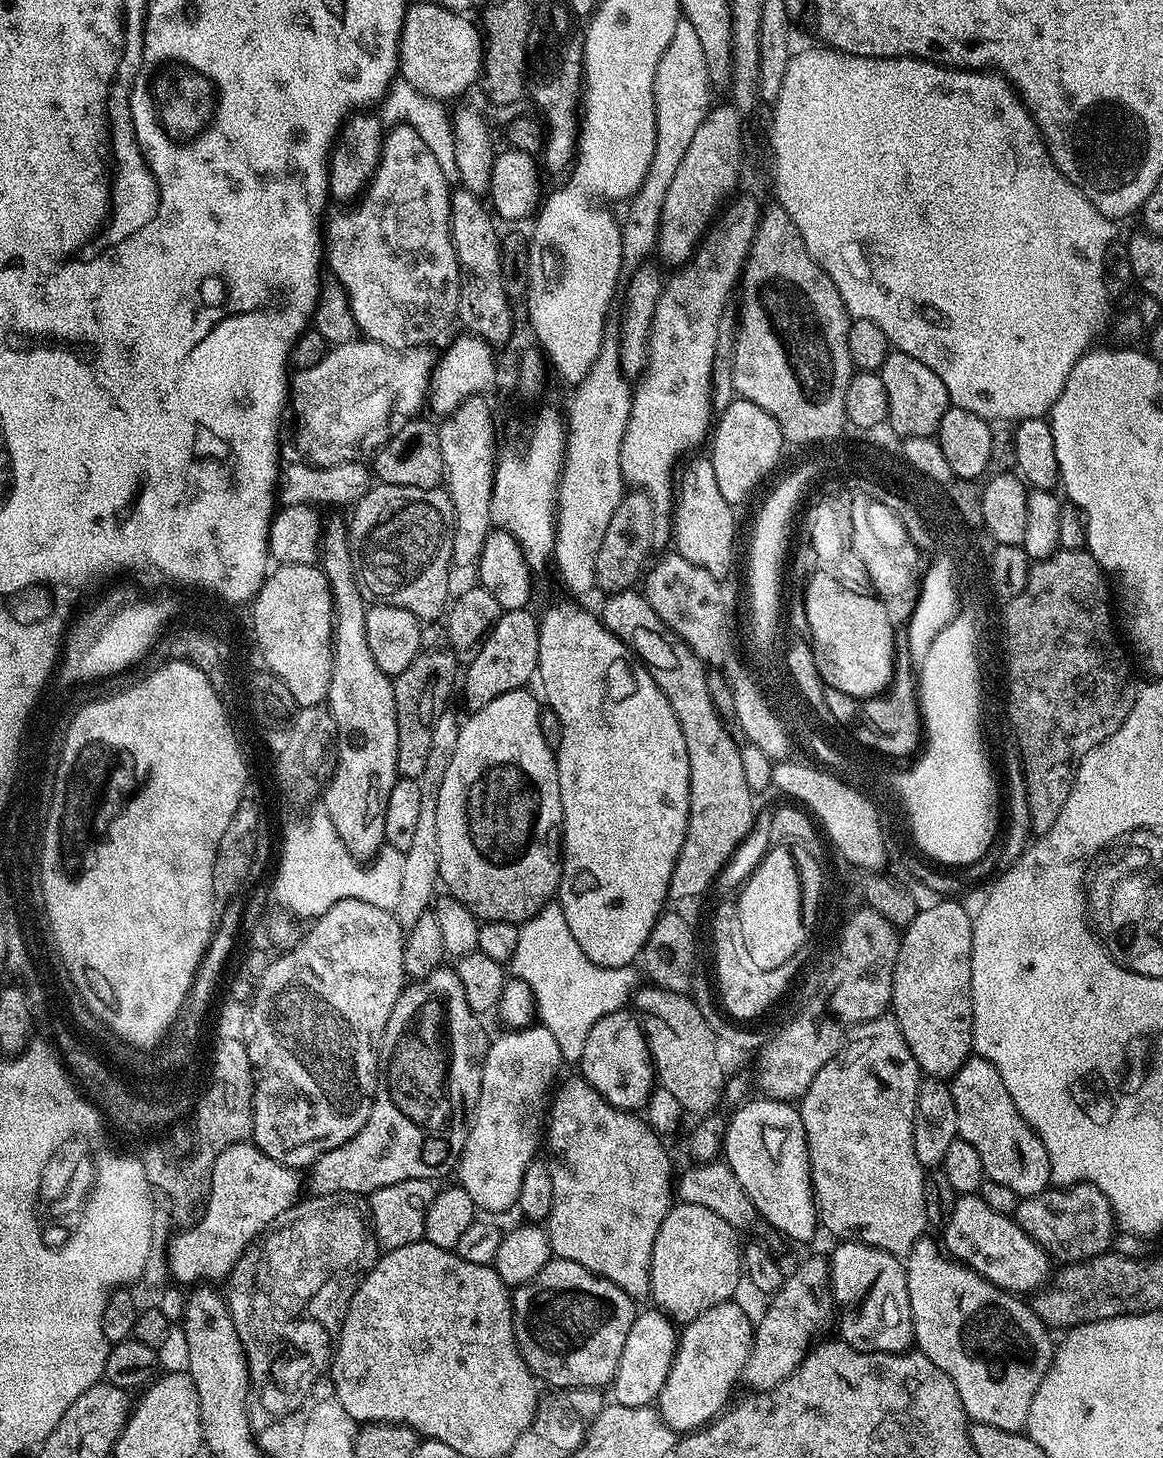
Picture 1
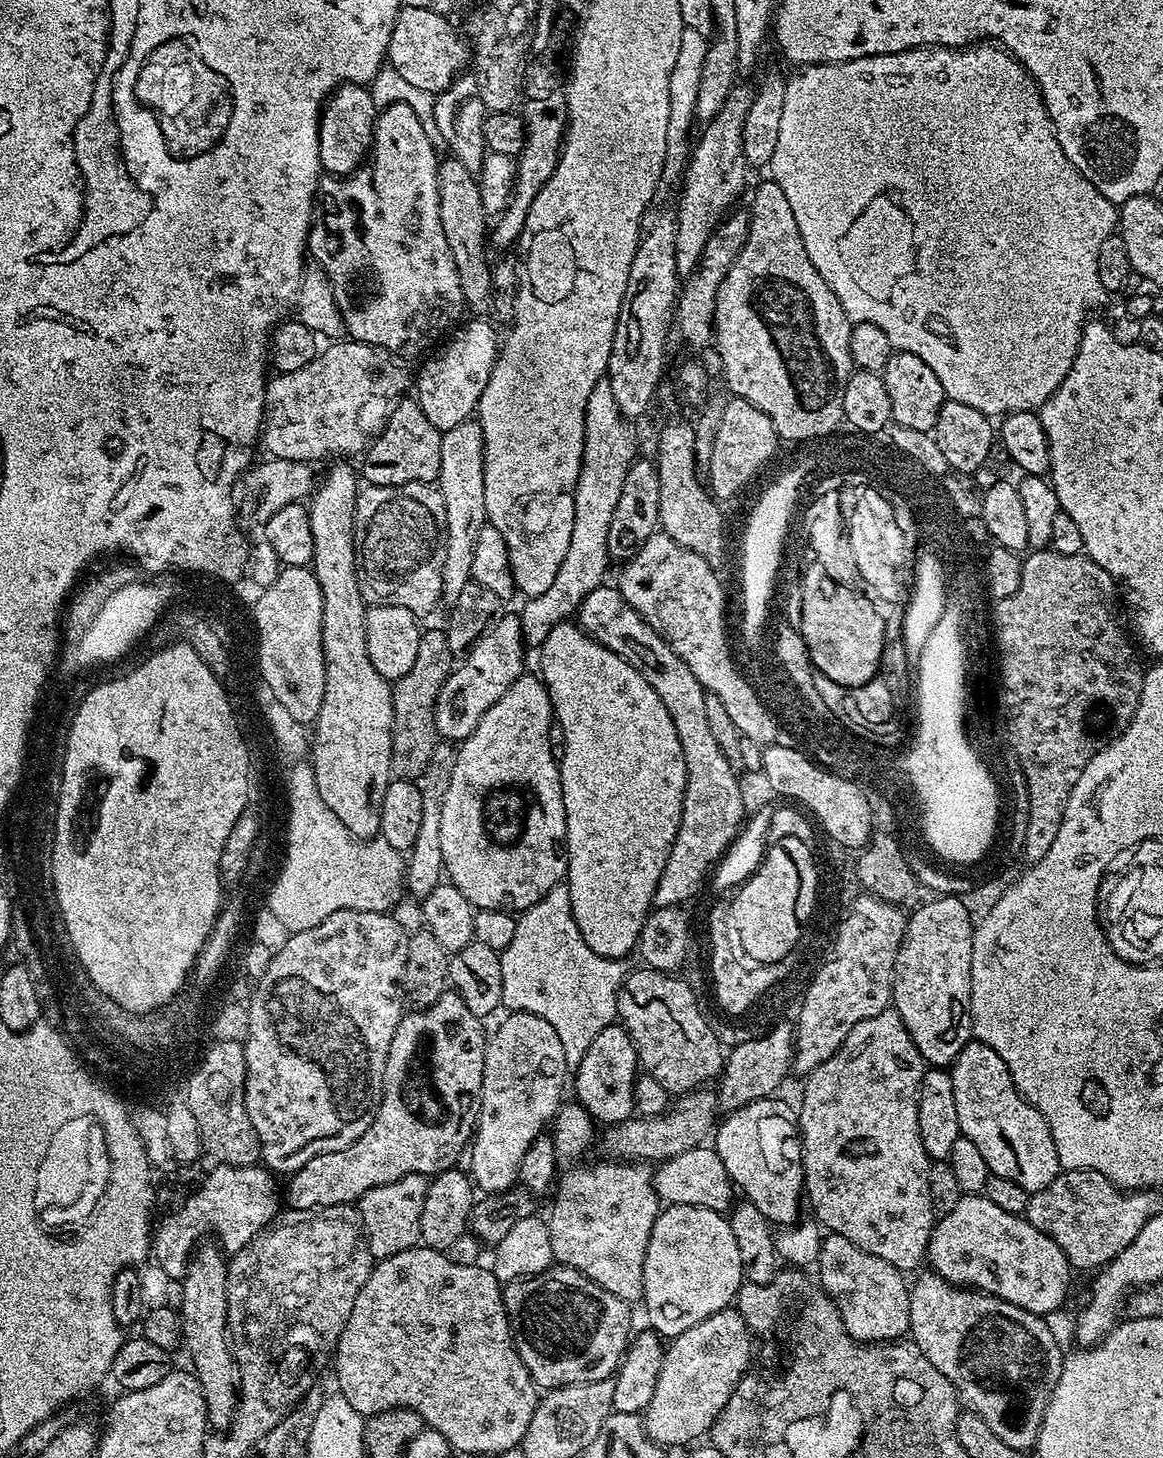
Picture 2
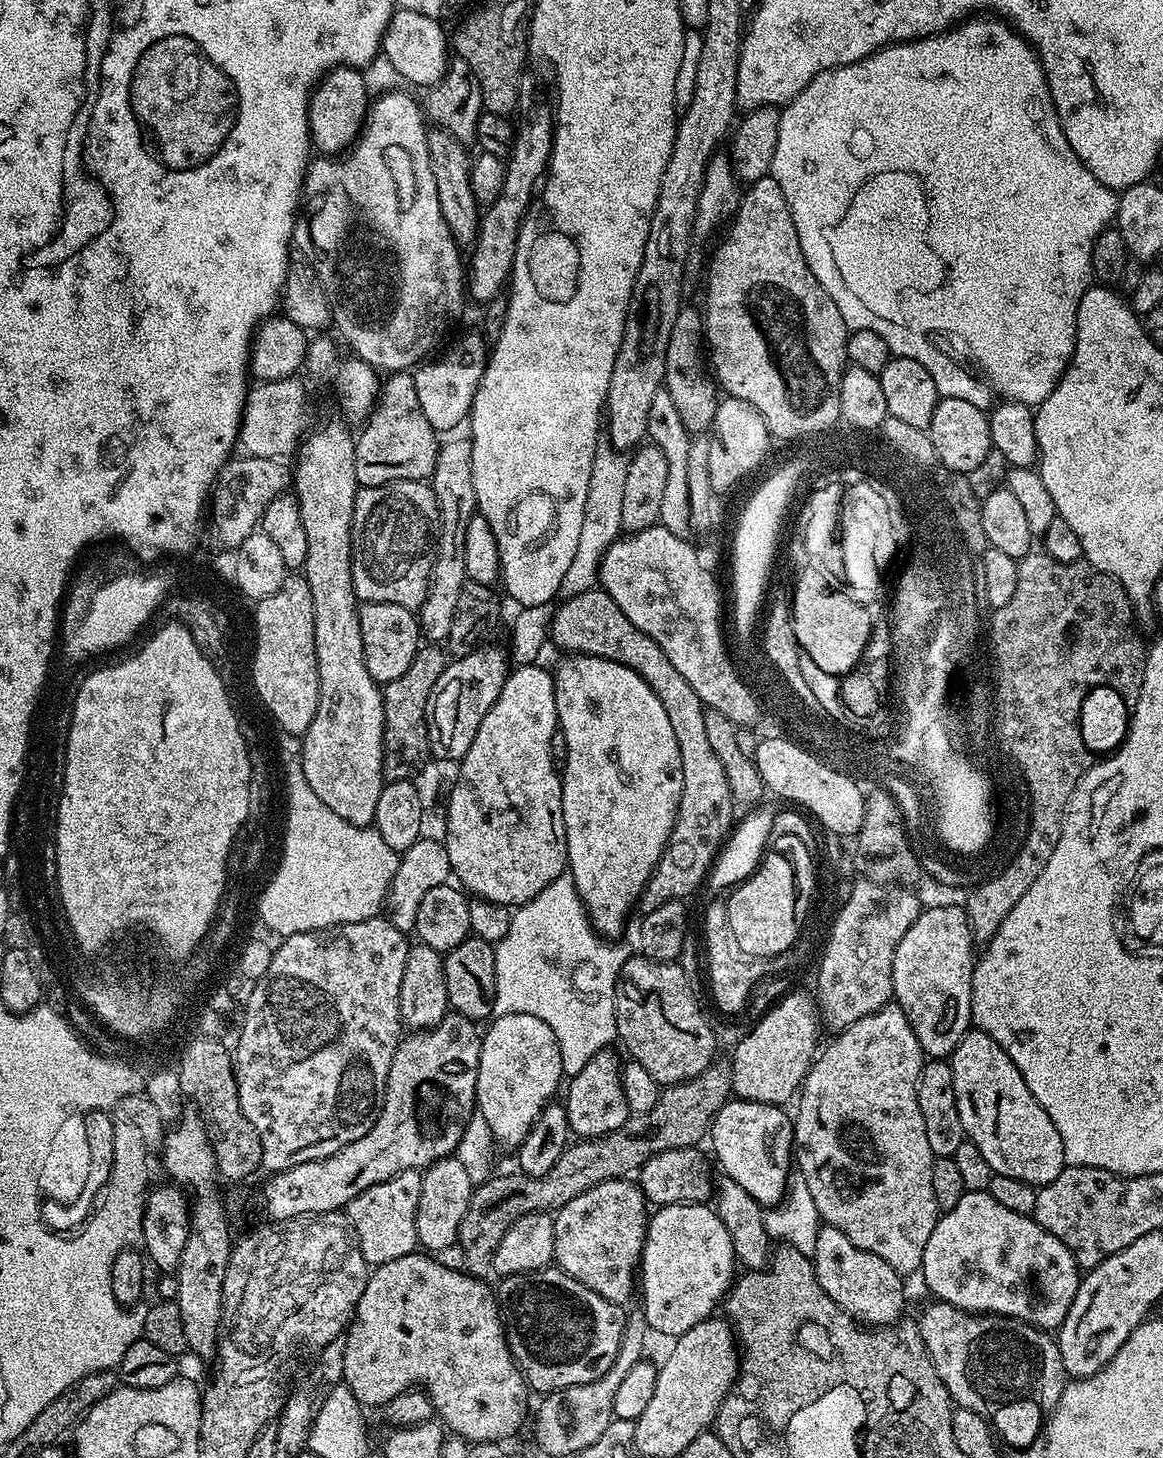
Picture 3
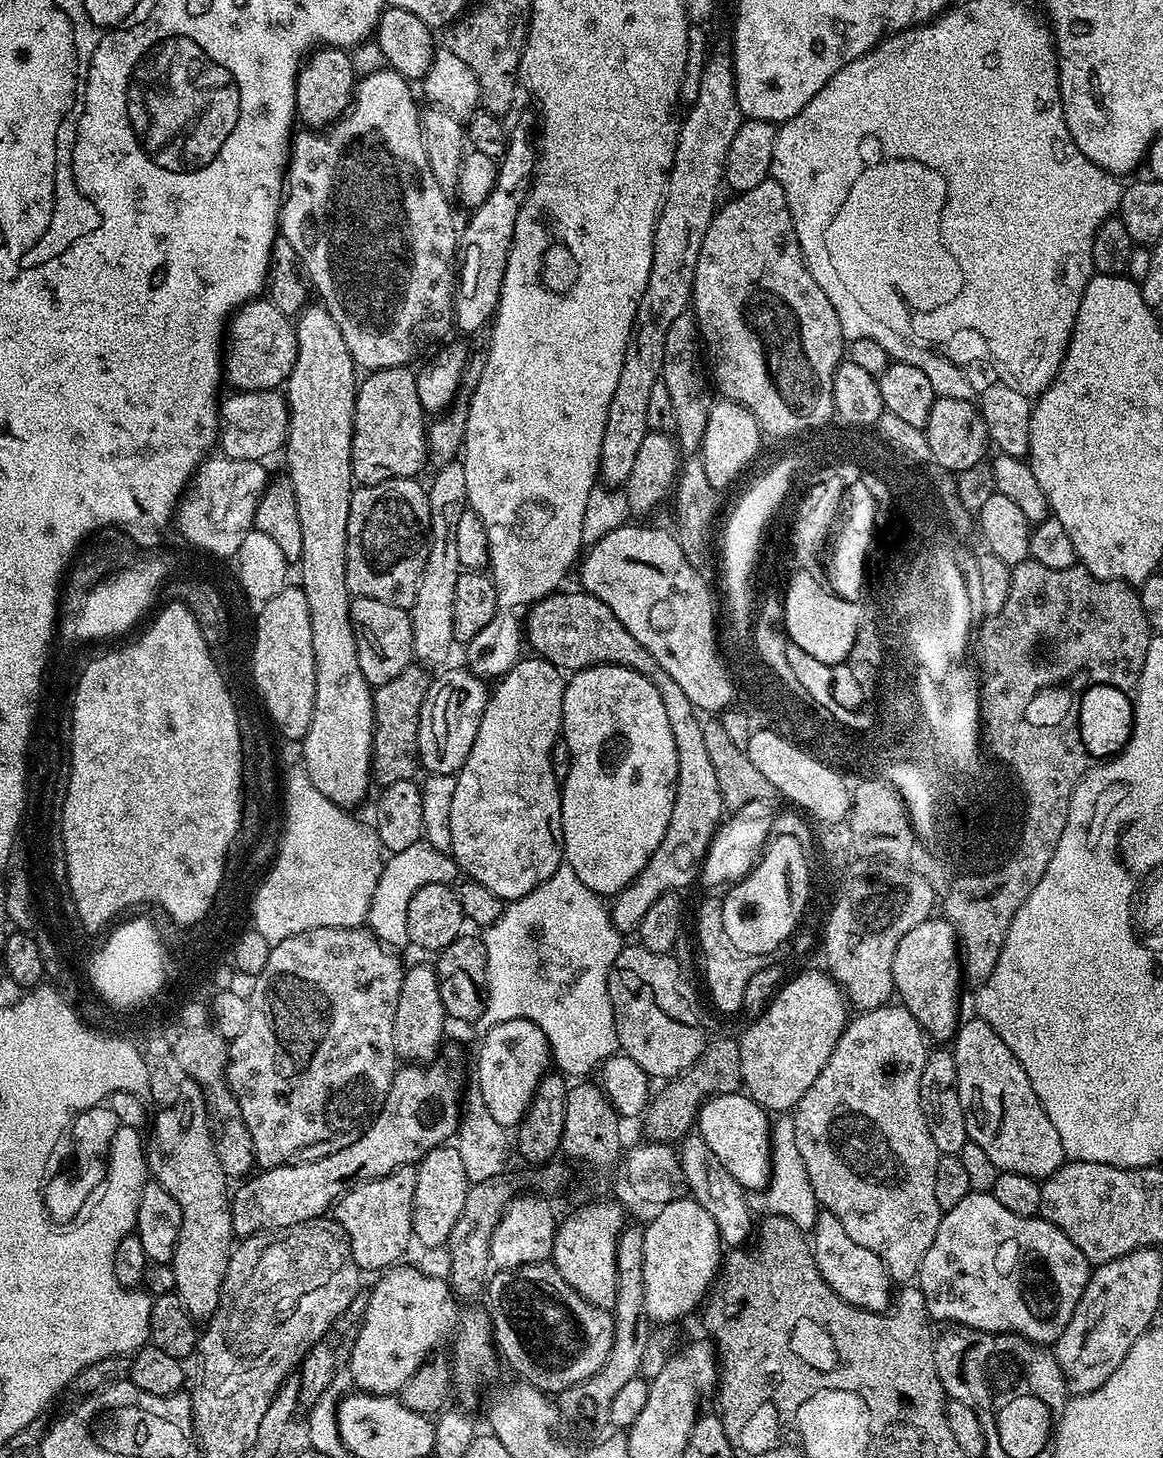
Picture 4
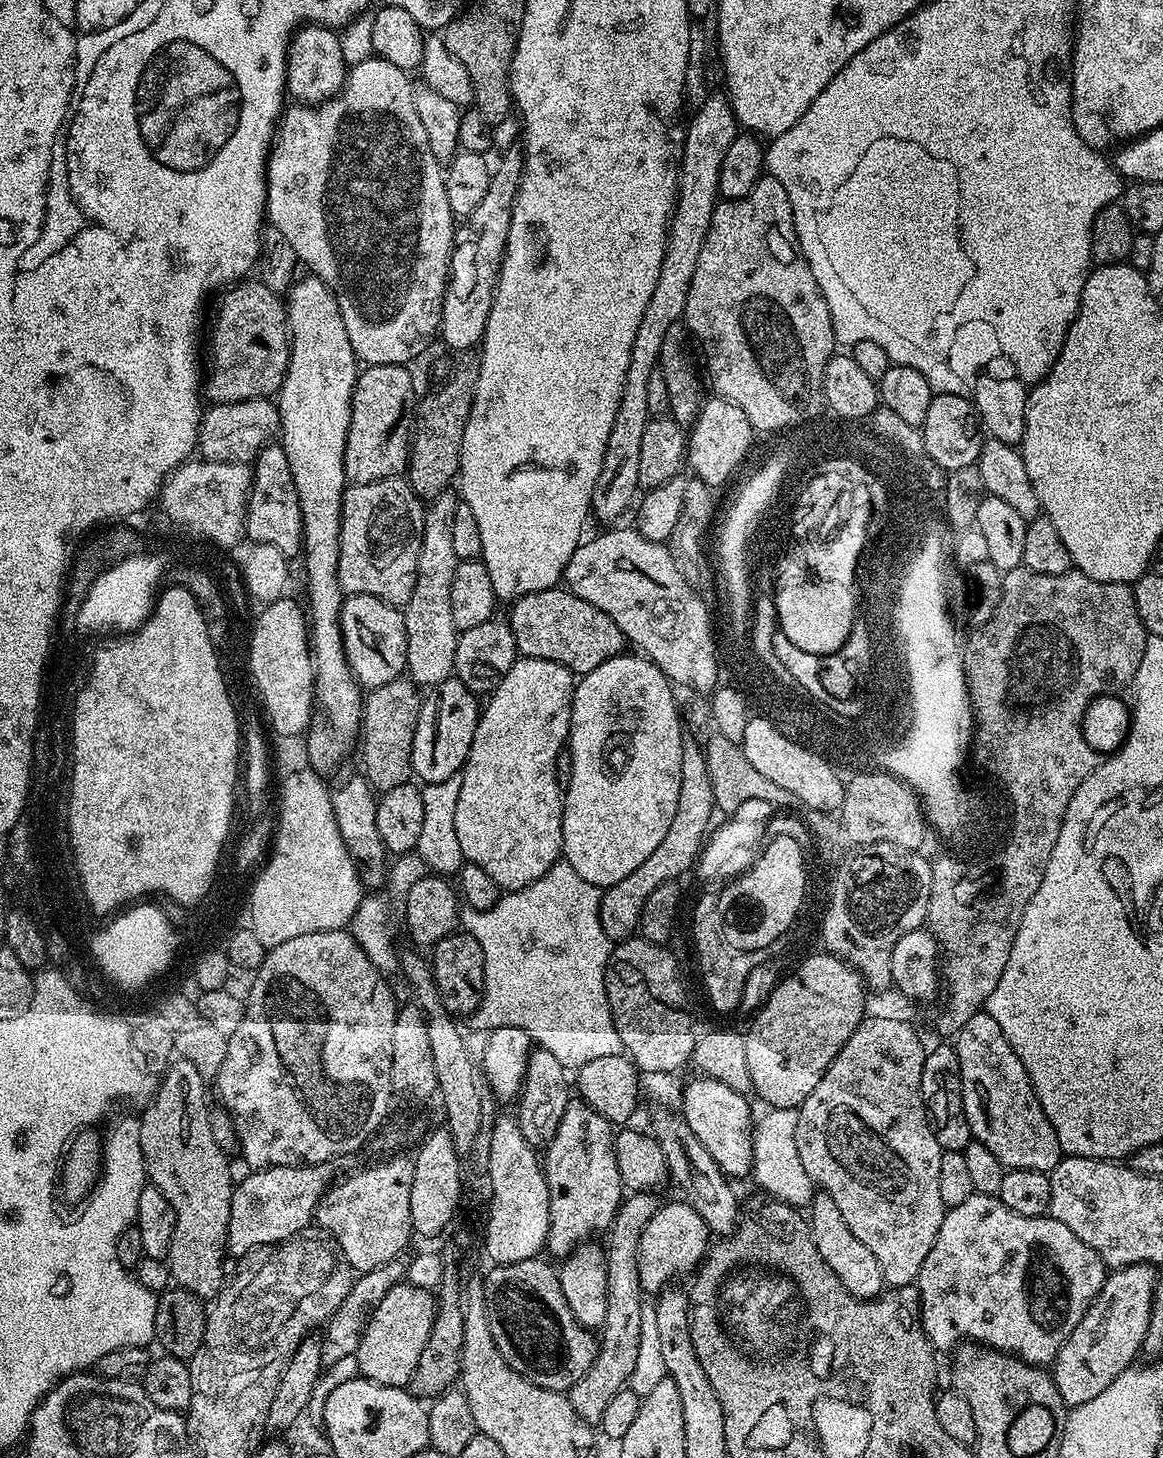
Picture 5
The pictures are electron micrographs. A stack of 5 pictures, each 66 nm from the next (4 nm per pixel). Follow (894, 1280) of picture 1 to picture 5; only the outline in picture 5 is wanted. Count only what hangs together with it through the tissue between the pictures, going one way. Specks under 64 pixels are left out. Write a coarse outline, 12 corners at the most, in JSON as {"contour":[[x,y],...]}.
{"contour":[[817,1191],[814,1246],[860,1300],[886,1288],[878,1258],[850,1234],[834,1198]]}

